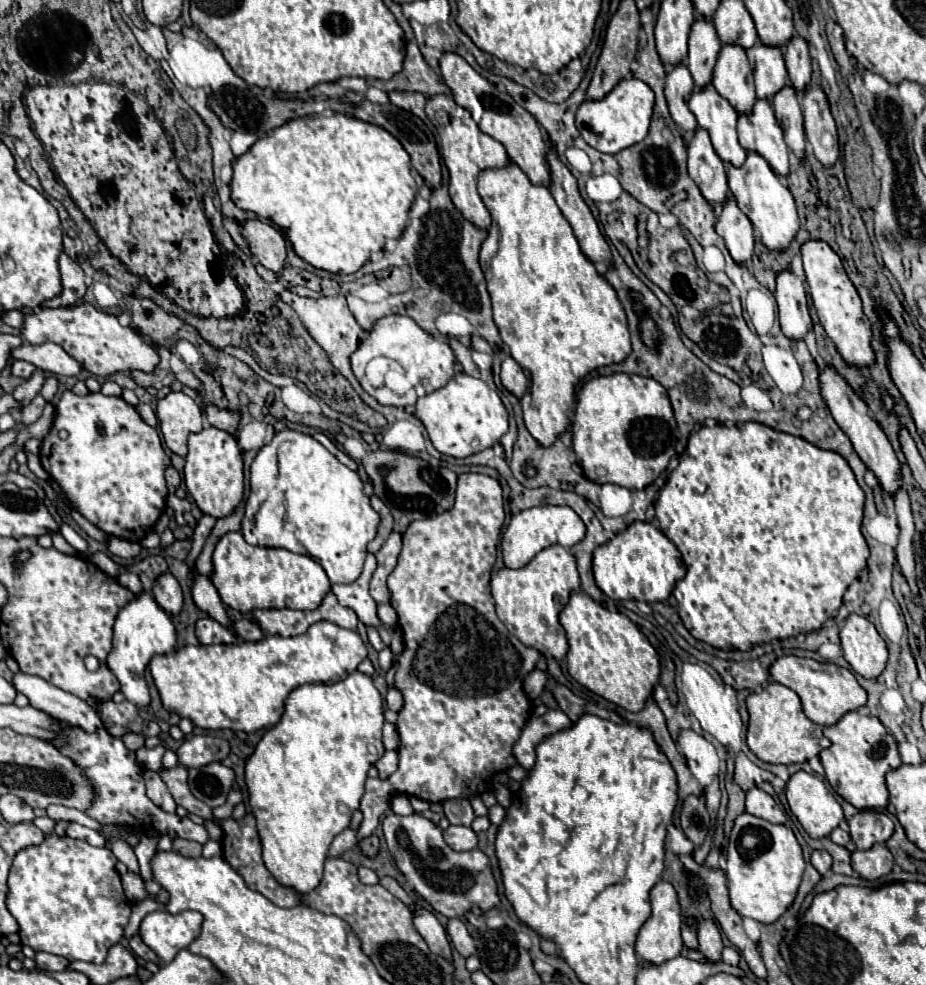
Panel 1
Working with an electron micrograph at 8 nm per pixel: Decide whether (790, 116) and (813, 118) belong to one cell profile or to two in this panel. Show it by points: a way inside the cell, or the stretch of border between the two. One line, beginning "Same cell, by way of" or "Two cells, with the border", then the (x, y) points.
Two cells, with the border (800, 98), (799, 101), (801, 104), (801, 109), (803, 111), (804, 132), (805, 137), (807, 138), (809, 150)

